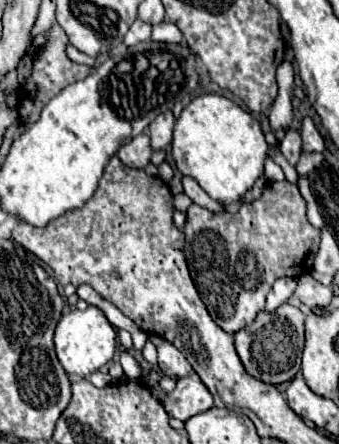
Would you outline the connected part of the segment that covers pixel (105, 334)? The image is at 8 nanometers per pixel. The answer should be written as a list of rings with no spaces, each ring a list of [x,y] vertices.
[[[87,306],[85,310],[71,310],[63,314],[63,318],[55,328],[55,352],[69,376],[73,374],[89,376],[91,372],[99,370],[113,358],[115,348],[117,348],[117,332],[103,314],[103,310],[97,306]]]

